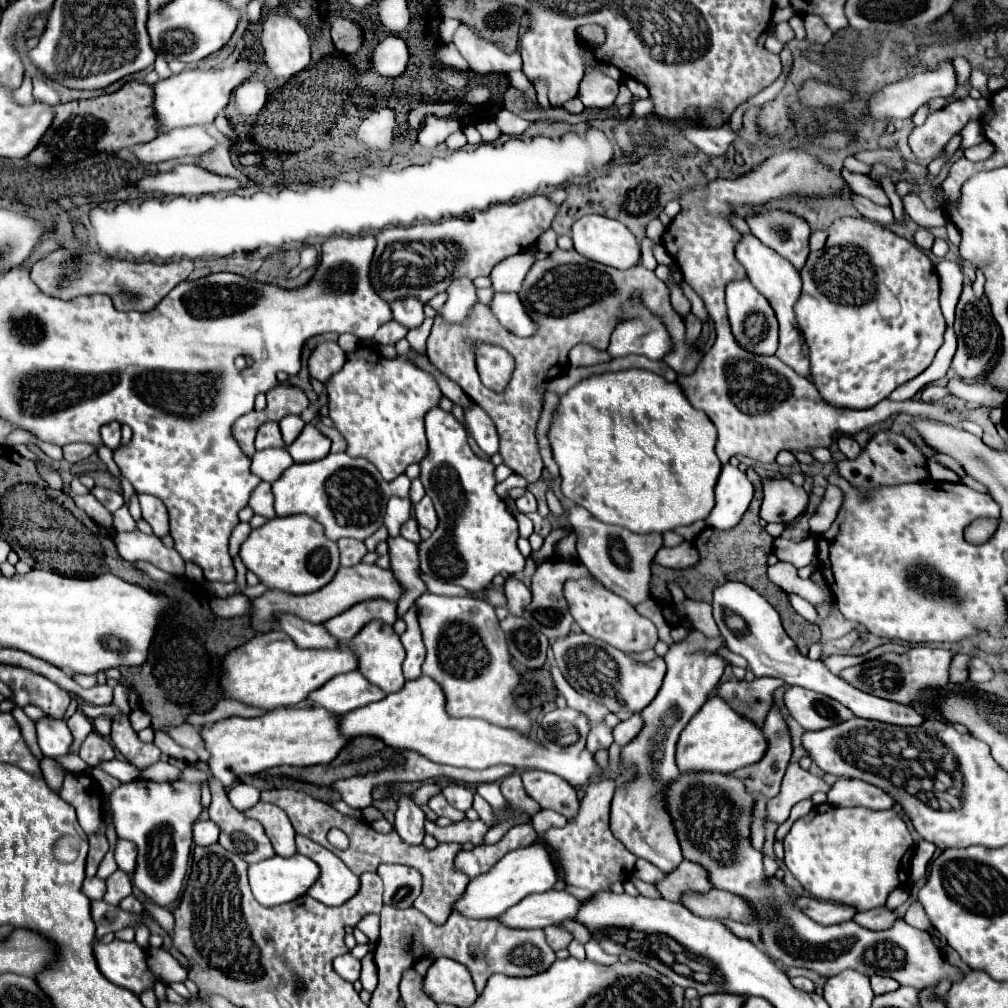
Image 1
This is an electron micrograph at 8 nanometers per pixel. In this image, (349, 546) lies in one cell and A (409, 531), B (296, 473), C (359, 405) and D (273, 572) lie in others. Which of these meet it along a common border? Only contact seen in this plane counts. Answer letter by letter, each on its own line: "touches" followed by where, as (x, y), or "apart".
A: apart
B: touches (350, 537)
C: apart
D: touches (338, 554)

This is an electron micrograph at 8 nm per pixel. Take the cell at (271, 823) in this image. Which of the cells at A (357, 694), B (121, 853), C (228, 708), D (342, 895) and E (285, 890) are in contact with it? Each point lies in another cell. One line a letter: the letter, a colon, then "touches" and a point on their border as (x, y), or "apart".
A: apart
B: apart
C: apart
D: touches (295, 843)
E: touches (286, 856)

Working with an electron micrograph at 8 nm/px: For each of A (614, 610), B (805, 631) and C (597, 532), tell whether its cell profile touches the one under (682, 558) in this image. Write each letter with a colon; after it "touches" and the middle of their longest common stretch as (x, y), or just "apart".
A: apart
B: touches (684, 568)
C: touches (655, 553)

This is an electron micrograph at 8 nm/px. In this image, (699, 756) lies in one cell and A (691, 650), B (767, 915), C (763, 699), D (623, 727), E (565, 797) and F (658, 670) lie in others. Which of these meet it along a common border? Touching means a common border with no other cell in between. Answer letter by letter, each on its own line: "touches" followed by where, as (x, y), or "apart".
A: touches (683, 729)
B: touches (704, 772)
C: touches (737, 712)
D: apart
E: apart
F: apart

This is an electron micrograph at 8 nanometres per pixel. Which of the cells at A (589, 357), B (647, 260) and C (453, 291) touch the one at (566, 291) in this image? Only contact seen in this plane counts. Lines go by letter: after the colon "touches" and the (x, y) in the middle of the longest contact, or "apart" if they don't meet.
A: touches (580, 344)
B: touches (645, 267)
C: touches (457, 322)

